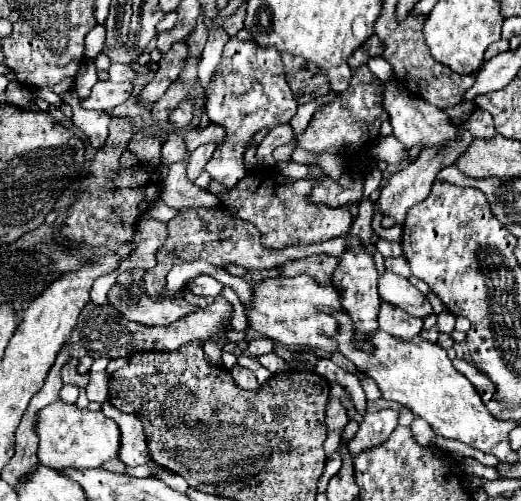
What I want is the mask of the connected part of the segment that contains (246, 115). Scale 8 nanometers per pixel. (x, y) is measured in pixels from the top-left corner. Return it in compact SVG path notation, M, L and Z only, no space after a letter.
M233 37L221 57L219 69L205 91L205 109L211 123L225 129L225 141L217 145L213 157L205 165L205 171L225 187L235 187L243 179L245 165L243 155L253 135L263 127L275 127L289 123L297 111L297 101L285 81L281 55L275 47L259 47L253 41L239 41Z

